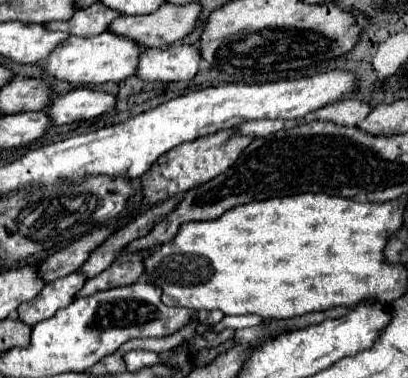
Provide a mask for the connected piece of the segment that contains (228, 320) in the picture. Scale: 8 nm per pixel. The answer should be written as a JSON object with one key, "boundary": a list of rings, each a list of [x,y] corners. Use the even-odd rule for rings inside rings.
{"boundary":[[[239,315],[239,317],[225,317],[221,323],[217,325],[241,325],[241,327],[253,327],[263,323],[263,319],[259,315]]]}

